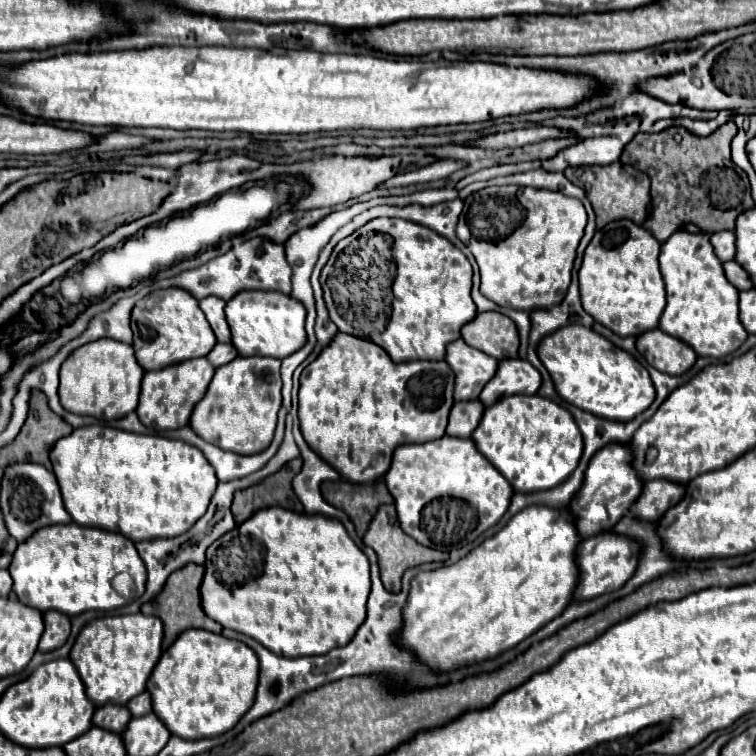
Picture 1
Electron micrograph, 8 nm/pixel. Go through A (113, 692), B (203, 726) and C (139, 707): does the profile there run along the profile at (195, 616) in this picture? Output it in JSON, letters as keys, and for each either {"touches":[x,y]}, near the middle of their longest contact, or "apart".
{"A":{"touches":[162,631]},"B":{"touches":[191,628]},"C":"apart"}

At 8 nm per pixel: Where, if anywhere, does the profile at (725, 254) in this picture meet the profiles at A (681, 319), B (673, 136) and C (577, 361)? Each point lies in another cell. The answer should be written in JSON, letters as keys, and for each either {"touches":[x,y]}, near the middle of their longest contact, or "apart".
{"A":{"touches":[713,250]},"B":{"touches":[721,230]},"C":"apart"}

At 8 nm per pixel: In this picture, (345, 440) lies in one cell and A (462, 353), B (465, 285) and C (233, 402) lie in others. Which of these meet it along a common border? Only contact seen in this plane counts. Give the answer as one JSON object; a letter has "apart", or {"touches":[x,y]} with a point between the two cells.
{"A":{"touches":[454,378]},"B":{"touches":[403,361]},"C":"apart"}

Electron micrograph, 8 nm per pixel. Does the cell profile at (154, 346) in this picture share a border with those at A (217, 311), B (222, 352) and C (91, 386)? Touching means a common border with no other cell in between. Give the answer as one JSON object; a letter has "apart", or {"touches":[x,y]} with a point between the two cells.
{"A":{"touches":[208,321]},"B":{"touches":[211,349]},"C":{"touches":[136,358]}}

